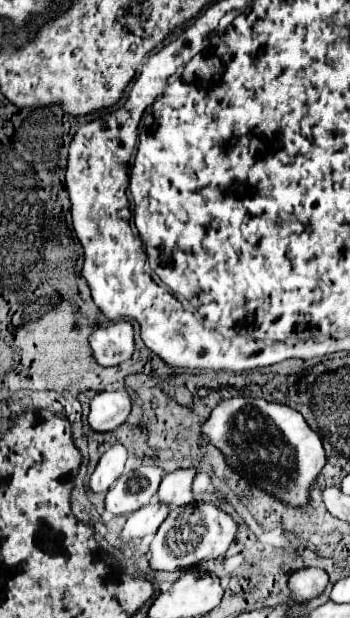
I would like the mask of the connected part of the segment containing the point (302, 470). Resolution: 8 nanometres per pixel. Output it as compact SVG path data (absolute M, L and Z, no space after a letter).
M232 397L220 401L204 421L200 435L204 441L220 449L226 463L238 471L242 479L292 507L308 505L310 487L326 465L322 439L308 427L304 417L288 405L264 399Z

